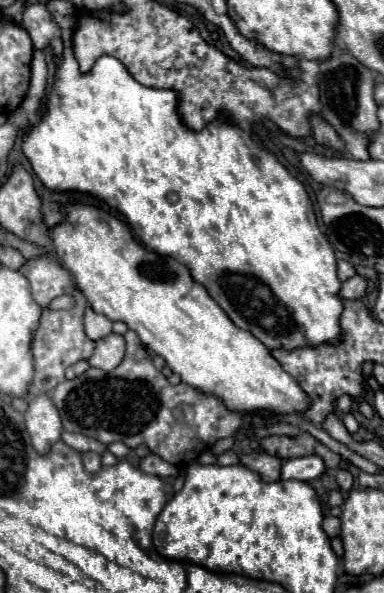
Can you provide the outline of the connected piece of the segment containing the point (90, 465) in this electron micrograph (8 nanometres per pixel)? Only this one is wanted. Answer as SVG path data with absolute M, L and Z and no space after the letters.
M86 451L86 453L82 453L82 461L84 461L84 469L86 471L98 471L102 465L102 459L100 459L100 455L98 453L94 453L94 451Z

